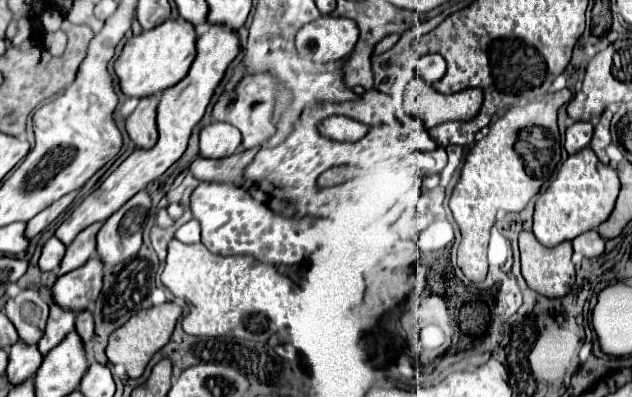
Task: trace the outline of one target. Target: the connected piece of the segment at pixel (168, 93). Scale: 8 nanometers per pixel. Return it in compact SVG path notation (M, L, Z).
M211 24L199 38L197 38L197 58L189 70L189 74L173 88L165 90L159 100L157 108L157 128L159 128L159 140L151 150L135 150L129 158L125 158L107 178L105 182L93 190L73 212L71 216L57 228L55 236L61 238L65 246L69 246L75 236L85 230L87 226L107 220L113 212L117 212L129 198L133 198L139 190L143 190L149 182L157 180L171 164L175 164L181 154L187 148L189 136L193 128L201 122L205 116L205 110L213 98L213 86L219 86L229 64L237 58L239 54L239 32L225 26L225 24Z

